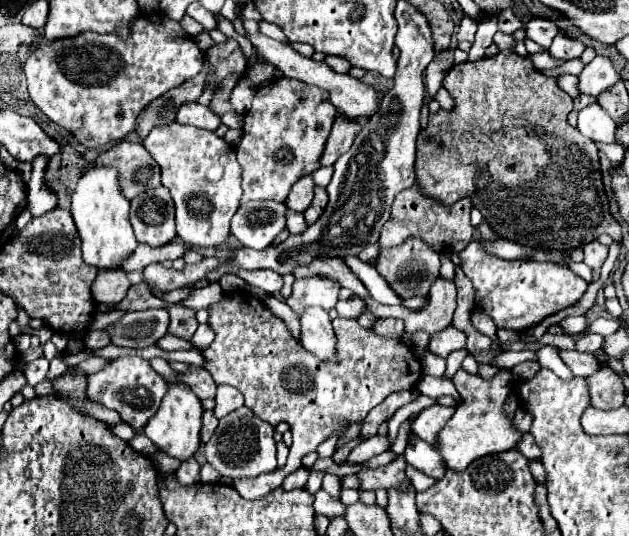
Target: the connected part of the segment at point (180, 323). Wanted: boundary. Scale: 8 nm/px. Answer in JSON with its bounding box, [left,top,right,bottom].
[158,303,198,339]

